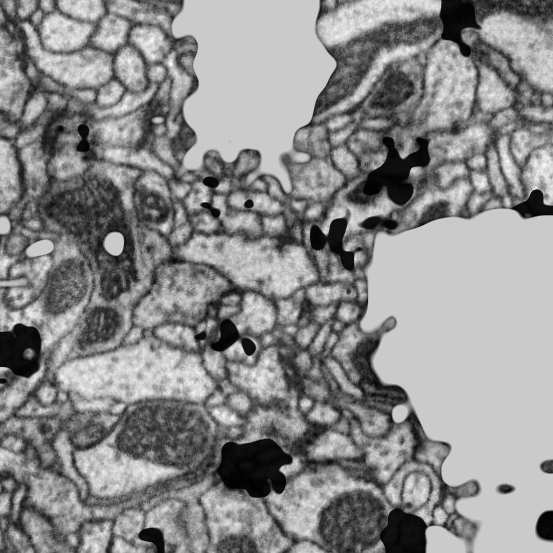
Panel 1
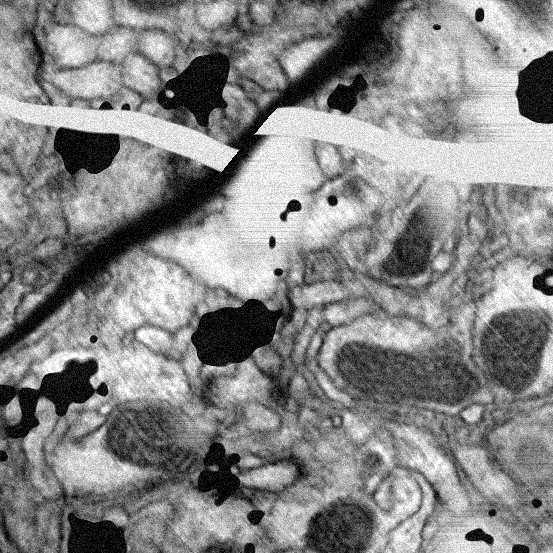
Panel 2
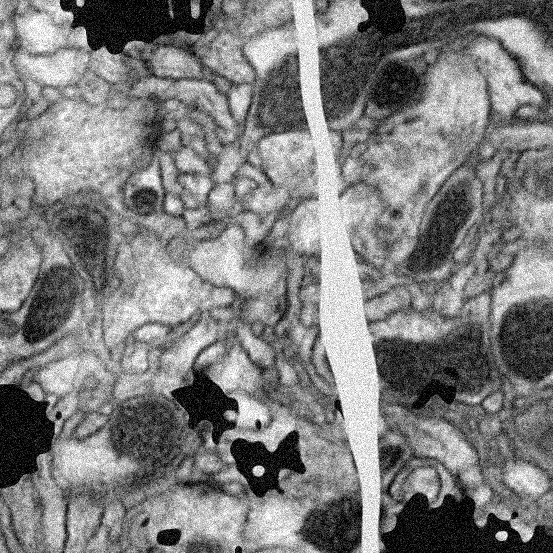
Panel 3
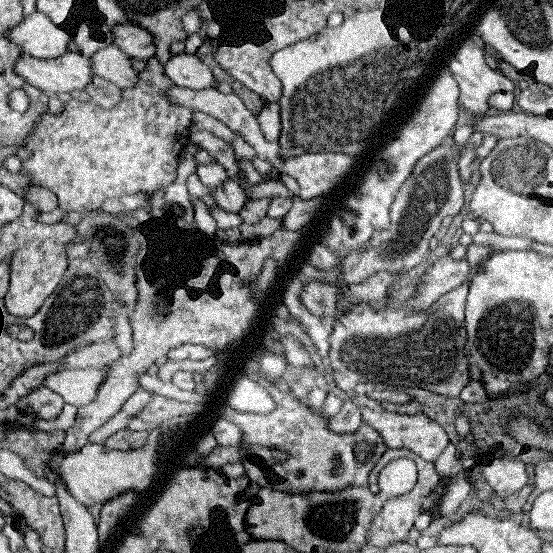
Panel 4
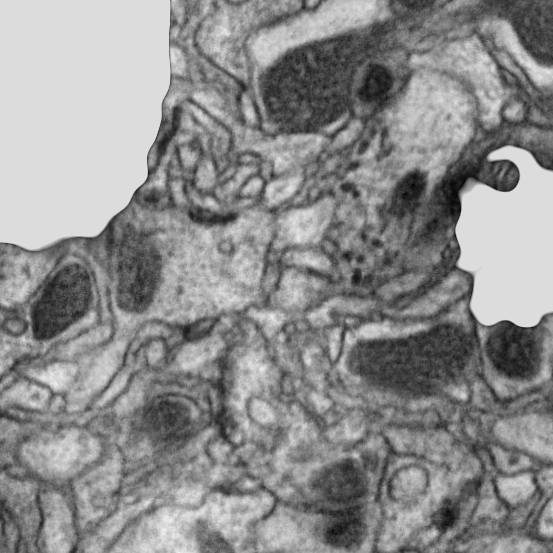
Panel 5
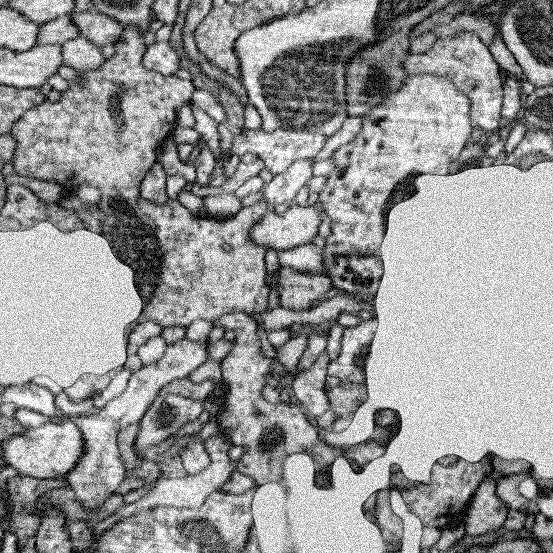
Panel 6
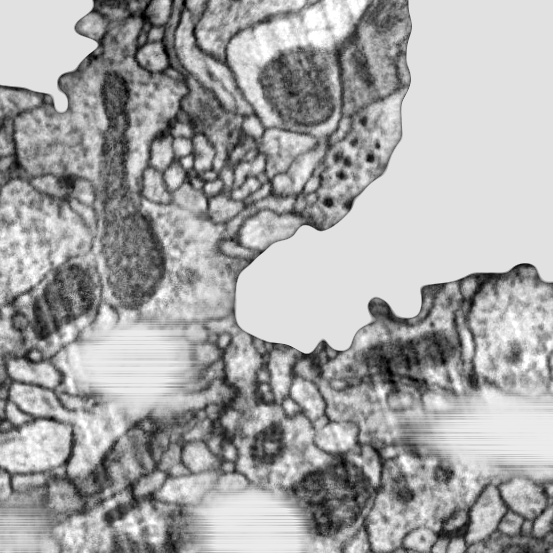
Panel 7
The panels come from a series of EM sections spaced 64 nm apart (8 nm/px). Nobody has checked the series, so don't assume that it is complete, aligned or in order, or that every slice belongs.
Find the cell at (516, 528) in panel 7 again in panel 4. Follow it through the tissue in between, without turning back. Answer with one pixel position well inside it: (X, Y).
(514, 504)

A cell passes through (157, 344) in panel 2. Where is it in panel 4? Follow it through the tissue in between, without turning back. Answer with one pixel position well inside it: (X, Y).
(188, 352)

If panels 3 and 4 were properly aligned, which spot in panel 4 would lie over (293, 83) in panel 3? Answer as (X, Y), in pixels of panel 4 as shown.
(328, 103)

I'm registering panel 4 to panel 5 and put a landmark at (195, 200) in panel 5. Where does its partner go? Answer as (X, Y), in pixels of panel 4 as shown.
(219, 219)

